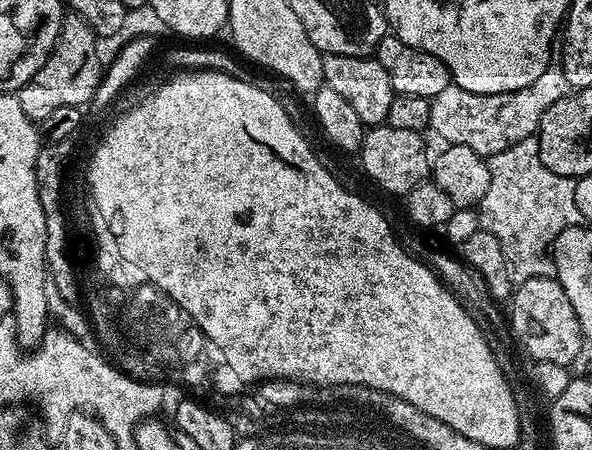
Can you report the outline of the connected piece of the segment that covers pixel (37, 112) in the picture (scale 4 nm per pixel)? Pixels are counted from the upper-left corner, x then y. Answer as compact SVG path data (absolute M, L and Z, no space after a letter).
M63 16L53 51L40 71L36 71L36 75L32 75L32 79L28 79L28 83L16 94L20 107L24 107L24 115L28 115L30 121L40 123L48 119L48 114L56 111L56 107L86 107L91 104L104 74L97 43L92 27L88 27L83 17Z

